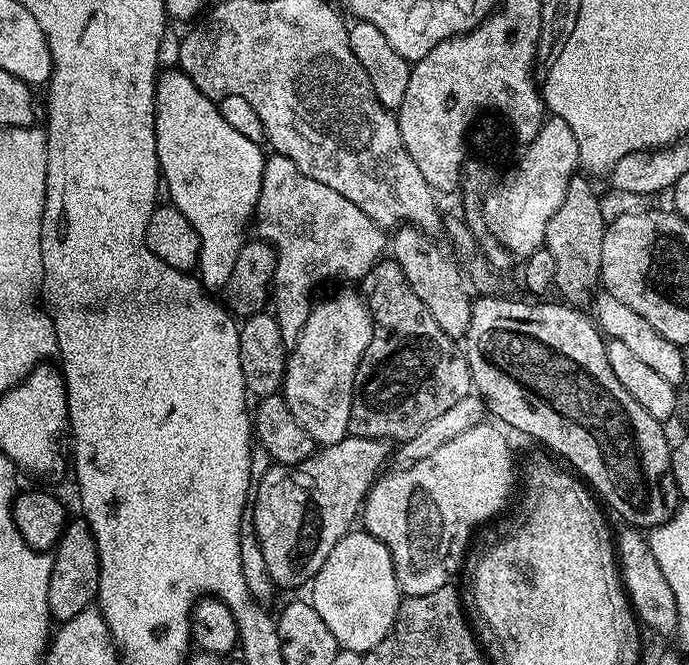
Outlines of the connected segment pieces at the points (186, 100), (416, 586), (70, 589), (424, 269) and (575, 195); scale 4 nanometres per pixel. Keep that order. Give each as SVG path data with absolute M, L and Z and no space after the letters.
M161 71L156 77L156 157L160 163L160 174L168 187L171 203L194 226L200 235L200 263L198 279L205 289L222 290L230 282L234 262L238 262L238 250L246 242L244 231L249 231L250 221L256 215L258 194L262 190L262 174L266 152L260 144L250 142L238 134L226 118L222 118L220 105L206 95L185 72Z
M488 422L476 424L466 430L466 434L450 438L446 446L438 446L434 454L405 463L405 468L400 468L397 472L385 471L368 491L362 509L363 531L378 538L378 542L390 550L394 574L405 597L431 594L433 590L449 584L456 572L456 564L464 560L464 551L468 548L472 531L503 510L504 503L512 492L512 479L515 476L517 479L518 472L517 469L516 472L512 469L512 448L508 445L507 438L499 432L499 427L496 428L491 428Z
M83 518L69 519L52 556L48 595L49 613L55 619L57 616L57 621L63 622L74 618L74 614L82 614L82 610L93 607L98 597L99 577L98 546L94 542L92 531L88 529L88 521Z
M401 226L395 229L393 238L390 240L390 256L398 262L402 274L406 274L406 282L422 298L422 306L430 310L430 318L446 330L446 334L453 338L467 337L470 330L470 318L472 317L473 297L468 296L469 289L466 287L462 268L448 257L444 248L435 244L431 235L425 234L419 228Z
M584 174L572 177L568 183L566 198L562 198L562 206L554 210L554 218L550 218L546 226L543 243L543 247L548 248L554 258L555 291L557 293L560 291L565 296L561 297L572 306L587 305L593 299L593 289L601 283L600 247L604 237L606 219L604 220L604 212L600 209L600 200L596 197L596 192L587 179L591 180Z

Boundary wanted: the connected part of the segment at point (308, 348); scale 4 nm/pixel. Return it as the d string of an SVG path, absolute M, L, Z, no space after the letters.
M352 292L332 296L309 311L306 326L302 326L296 345L290 350L284 371L284 402L302 429L320 446L333 444L349 435L356 371L372 337L368 305Z

